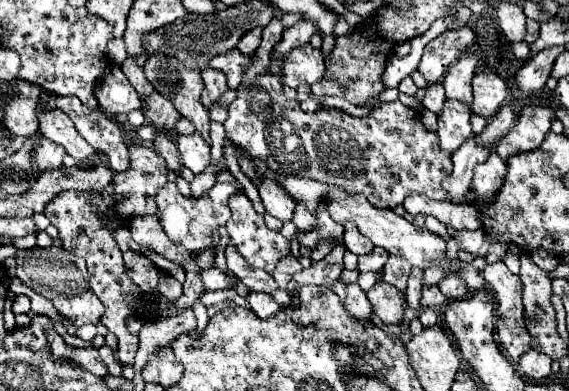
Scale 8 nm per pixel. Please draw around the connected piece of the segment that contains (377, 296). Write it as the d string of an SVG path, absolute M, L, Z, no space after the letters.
M377 282L369 292L367 292L369 304L373 312L385 322L385 324L401 324L403 322L403 310L405 310L405 300L399 294L399 290L387 282Z

